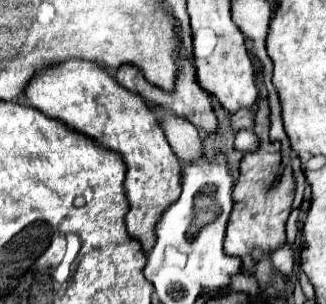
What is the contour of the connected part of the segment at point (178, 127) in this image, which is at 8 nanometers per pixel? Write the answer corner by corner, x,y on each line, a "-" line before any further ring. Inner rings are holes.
153,107
153,113
157,113
157,117
163,117
163,131
165,131
165,137
173,149
173,153
185,163
193,163
193,161
199,161
203,159
203,145
201,145
201,139
199,139
199,133
197,129
181,119
181,117
175,117
171,115
167,109
163,107

